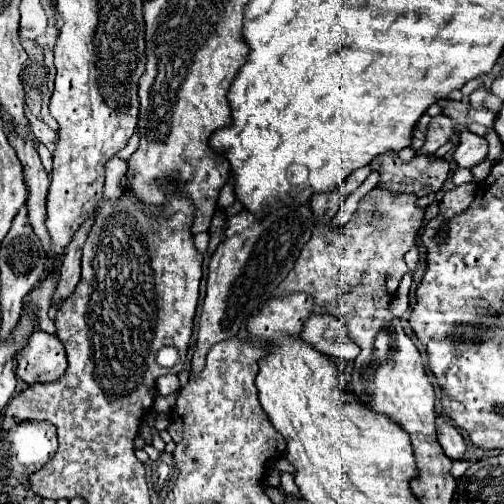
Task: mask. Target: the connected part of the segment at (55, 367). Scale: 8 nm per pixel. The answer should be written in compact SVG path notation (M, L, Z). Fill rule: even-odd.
M36 329L30 337L26 347L16 355L16 375L26 381L28 385L36 385L36 383L48 383L48 381L56 381L66 373L66 349L62 345L62 341L56 335L44 333L40 329Z

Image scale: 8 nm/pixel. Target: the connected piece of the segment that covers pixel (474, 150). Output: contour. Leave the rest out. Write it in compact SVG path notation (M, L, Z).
M470 131L458 133L458 147L454 151L454 159L460 167L470 169L470 167L478 165L486 155L488 155L488 143L484 137L470 133Z

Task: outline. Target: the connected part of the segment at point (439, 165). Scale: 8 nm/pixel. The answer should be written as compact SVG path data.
M396 151L378 155L370 167L380 173L382 187L390 191L416 193L420 197L432 191L440 191L450 169L444 159L434 155L416 155L410 163L404 163Z

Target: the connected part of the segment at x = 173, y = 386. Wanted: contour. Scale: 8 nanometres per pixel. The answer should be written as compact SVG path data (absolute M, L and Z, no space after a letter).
M162 375L156 381L156 391L158 395L170 395L172 391L178 389L178 377L176 375Z

